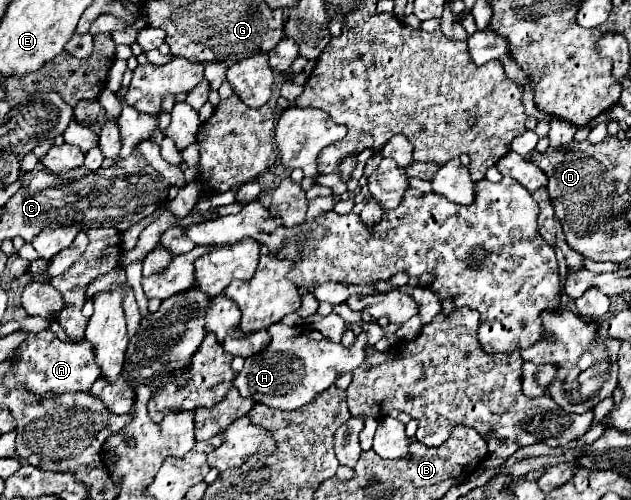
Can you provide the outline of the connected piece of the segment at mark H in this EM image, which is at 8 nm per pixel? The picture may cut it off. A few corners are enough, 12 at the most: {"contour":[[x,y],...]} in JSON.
{"contour":[[308,326],[268,328],[234,378],[244,398],[296,410],[364,362]]}

